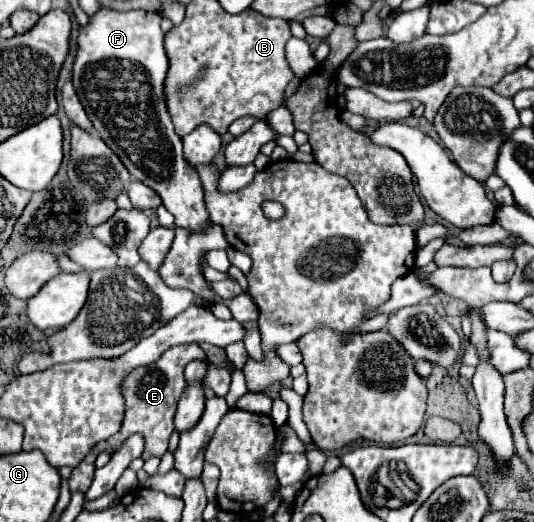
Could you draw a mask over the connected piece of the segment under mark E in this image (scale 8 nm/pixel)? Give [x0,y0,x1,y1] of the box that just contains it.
[69,344,205,492]

